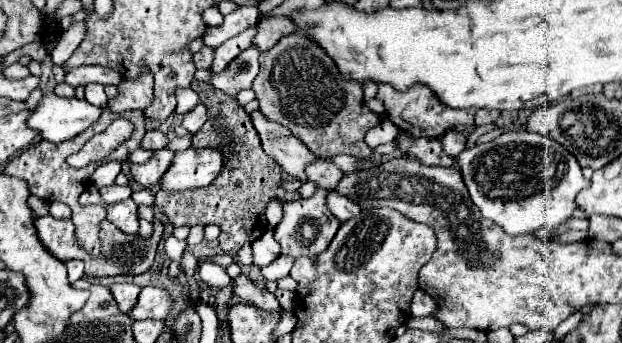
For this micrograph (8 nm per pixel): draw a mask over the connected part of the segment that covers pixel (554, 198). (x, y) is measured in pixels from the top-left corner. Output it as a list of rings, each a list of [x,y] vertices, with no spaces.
[[[504,132],[486,144],[474,144],[472,148],[462,150],[456,162],[460,166],[470,198],[480,208],[484,218],[496,222],[504,232],[512,236],[536,232],[542,226],[548,226],[548,230],[556,230],[558,224],[566,222],[576,212],[574,198],[588,186],[588,180],[582,176],[576,158],[572,158],[572,154],[564,150],[564,146],[532,132]]]

